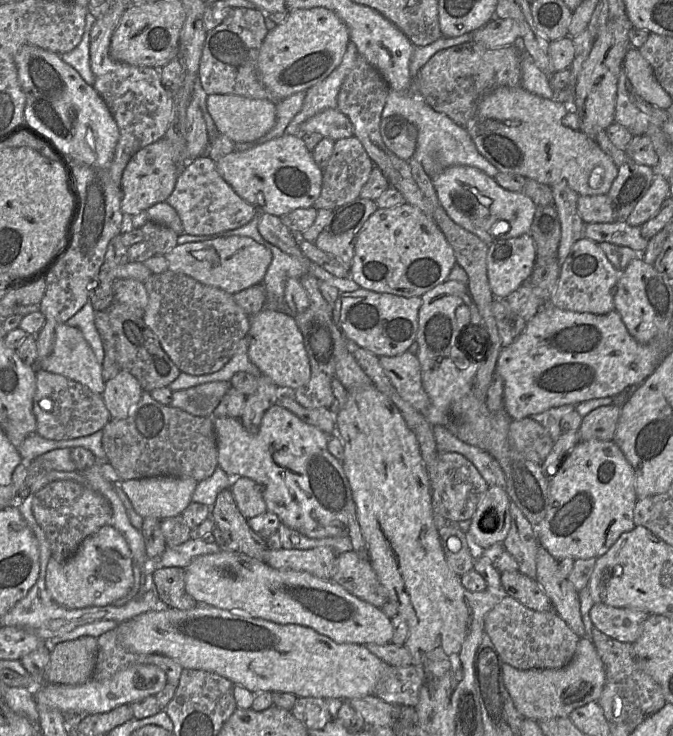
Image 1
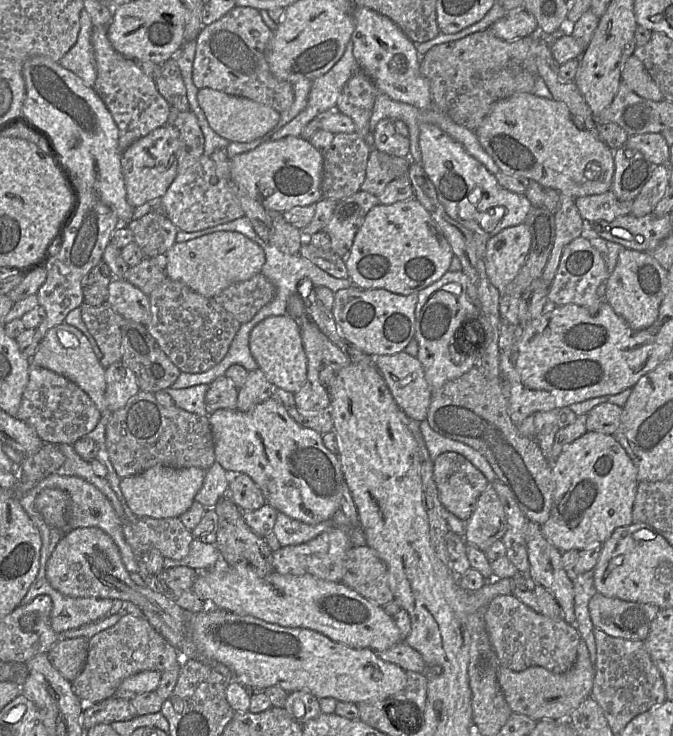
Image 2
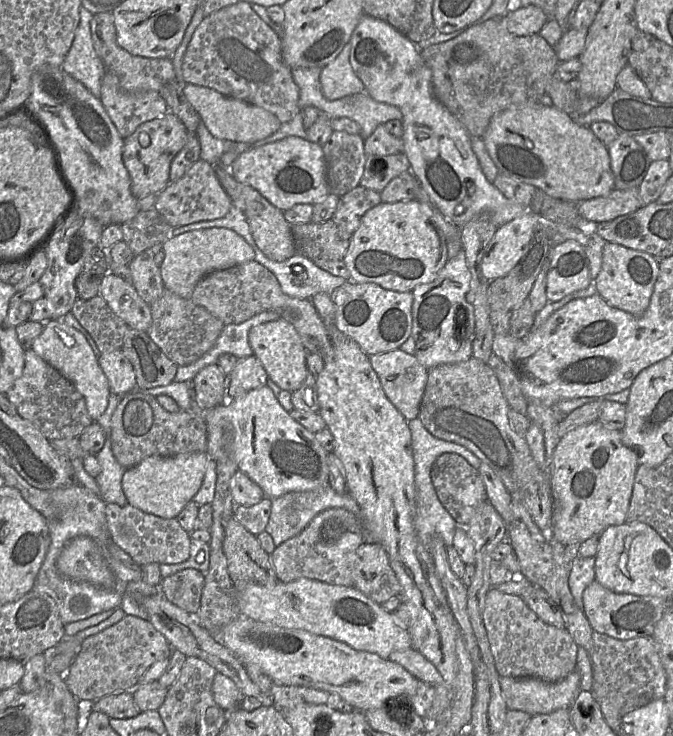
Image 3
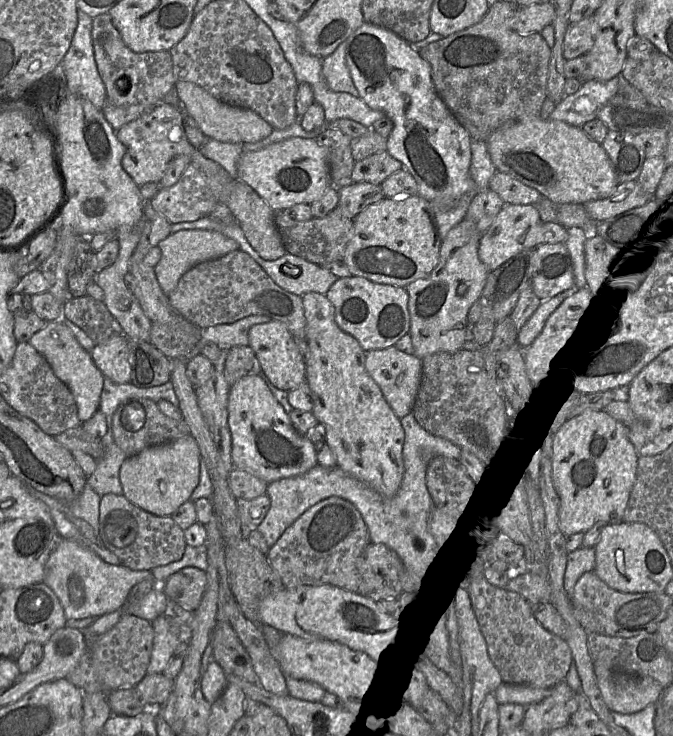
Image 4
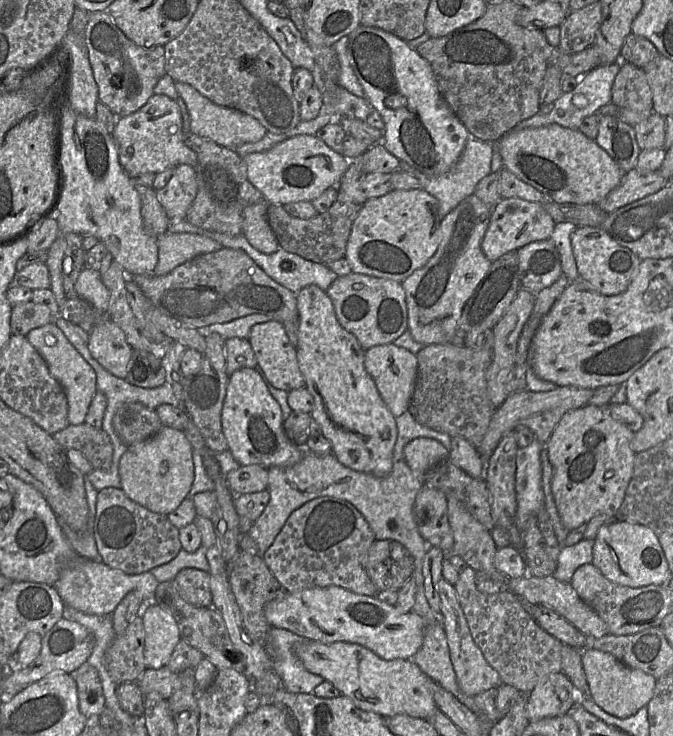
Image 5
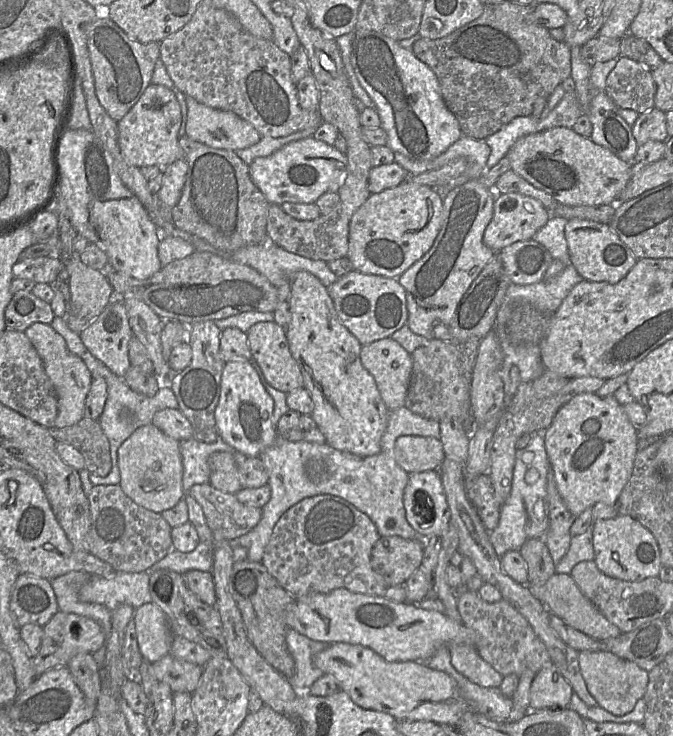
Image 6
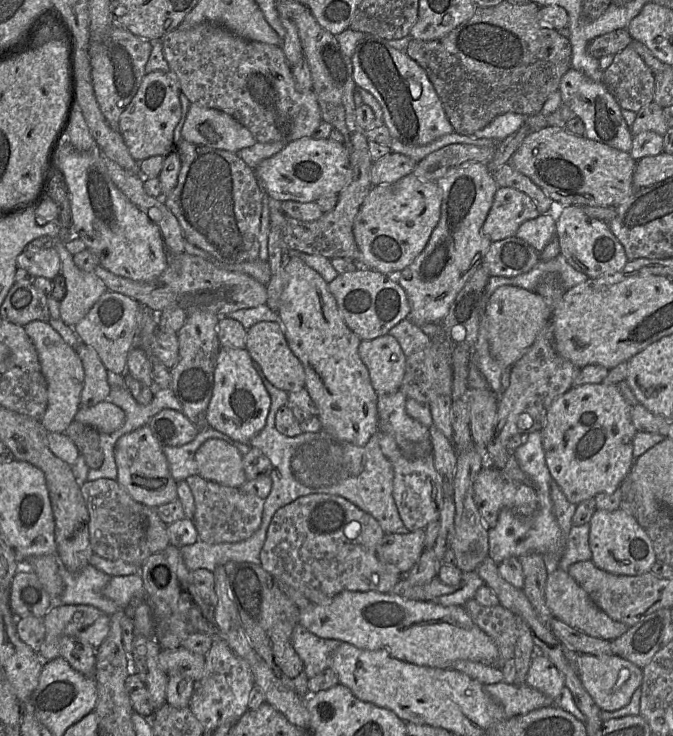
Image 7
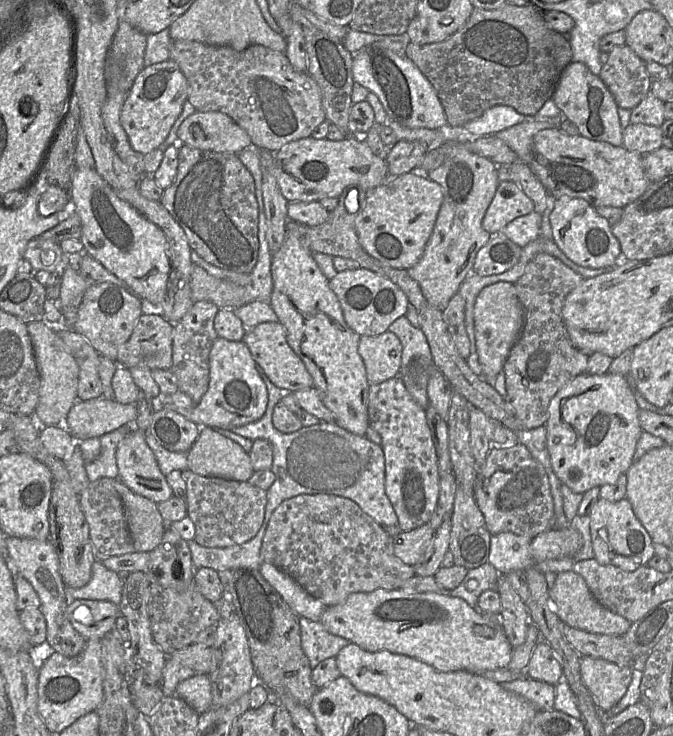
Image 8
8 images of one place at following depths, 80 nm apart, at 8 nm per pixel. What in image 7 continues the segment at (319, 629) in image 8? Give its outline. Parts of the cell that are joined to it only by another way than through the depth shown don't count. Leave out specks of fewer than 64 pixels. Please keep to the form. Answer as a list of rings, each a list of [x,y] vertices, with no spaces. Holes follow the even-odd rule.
[[[297,624],[291,636],[292,646],[301,659],[308,679],[329,667],[335,649],[344,642],[320,638]]]

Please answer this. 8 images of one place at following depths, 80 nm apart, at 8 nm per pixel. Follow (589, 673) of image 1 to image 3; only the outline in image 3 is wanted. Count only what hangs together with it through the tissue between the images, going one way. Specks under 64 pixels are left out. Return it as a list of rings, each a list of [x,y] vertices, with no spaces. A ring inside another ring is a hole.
[[[577,670],[557,682],[539,678],[500,676],[500,687],[509,710],[534,716],[570,708],[581,692],[581,676]]]

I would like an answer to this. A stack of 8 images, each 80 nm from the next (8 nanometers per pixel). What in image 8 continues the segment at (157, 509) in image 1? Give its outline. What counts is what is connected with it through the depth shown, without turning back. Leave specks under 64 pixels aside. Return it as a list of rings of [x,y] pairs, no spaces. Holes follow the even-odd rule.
[[[132,430],[116,448],[118,479],[131,491],[158,504],[173,496],[156,458],[145,441],[145,432]]]

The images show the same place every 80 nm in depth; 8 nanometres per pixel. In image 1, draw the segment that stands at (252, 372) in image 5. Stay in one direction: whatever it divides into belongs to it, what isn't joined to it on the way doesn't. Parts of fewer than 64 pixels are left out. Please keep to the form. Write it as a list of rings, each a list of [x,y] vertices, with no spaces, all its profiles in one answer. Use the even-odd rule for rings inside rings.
[[[280,405],[270,407],[264,414],[257,433],[248,432],[238,418],[212,418],[218,450],[218,466],[228,475],[247,477],[262,486],[267,510],[275,513],[286,526],[310,538],[327,538],[347,533],[350,515],[355,515],[349,481],[342,463],[328,450],[328,437],[318,428],[306,424]]]

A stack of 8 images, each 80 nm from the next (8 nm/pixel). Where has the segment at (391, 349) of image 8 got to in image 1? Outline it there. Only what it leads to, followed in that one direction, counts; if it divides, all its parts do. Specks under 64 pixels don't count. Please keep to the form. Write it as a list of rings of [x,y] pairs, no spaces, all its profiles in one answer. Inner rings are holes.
[[[405,352],[398,356],[380,356],[379,362],[399,396],[422,414],[428,407],[417,355]]]

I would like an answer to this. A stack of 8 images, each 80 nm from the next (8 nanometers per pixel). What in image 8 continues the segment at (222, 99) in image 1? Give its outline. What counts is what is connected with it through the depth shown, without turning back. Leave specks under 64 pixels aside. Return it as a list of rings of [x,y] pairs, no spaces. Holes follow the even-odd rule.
[[[195,111],[180,125],[177,136],[179,144],[189,145],[205,151],[239,153],[245,148],[253,148],[248,133],[222,112]]]

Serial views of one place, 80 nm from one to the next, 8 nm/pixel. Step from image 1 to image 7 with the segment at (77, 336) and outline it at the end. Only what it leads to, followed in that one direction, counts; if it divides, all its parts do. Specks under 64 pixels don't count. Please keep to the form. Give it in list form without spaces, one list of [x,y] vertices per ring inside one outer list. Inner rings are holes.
[[[32,321],[24,327],[39,359],[41,372],[47,383],[47,407],[41,425],[50,432],[63,433],[74,421],[80,408],[80,395],[84,382],[84,370],[80,358],[73,348],[47,322]]]

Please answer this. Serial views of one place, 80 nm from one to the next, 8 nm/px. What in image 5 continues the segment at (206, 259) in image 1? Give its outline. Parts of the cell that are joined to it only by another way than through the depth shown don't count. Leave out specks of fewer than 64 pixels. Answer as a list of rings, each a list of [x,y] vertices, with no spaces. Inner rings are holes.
[[[165,233],[158,237],[158,263],[153,271],[157,276],[170,273],[177,266],[202,254],[214,252],[223,248],[215,240],[192,233]]]

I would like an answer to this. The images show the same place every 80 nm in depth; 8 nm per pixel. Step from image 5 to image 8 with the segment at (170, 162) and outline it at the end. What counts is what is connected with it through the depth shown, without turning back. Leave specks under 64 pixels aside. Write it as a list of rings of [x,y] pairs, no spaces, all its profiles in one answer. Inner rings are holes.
[[[173,60],[144,67],[134,80],[120,115],[131,147],[143,155],[160,148],[181,114],[187,97],[187,80]]]

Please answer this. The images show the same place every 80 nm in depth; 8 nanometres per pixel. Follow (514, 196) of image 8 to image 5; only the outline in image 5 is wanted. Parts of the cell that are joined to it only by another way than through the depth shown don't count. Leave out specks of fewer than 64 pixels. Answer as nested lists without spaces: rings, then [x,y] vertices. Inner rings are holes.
[[[501,198],[492,209],[490,222],[481,243],[482,251],[491,262],[494,262],[502,255],[517,251],[531,242],[548,240],[555,224],[540,203],[521,198]]]

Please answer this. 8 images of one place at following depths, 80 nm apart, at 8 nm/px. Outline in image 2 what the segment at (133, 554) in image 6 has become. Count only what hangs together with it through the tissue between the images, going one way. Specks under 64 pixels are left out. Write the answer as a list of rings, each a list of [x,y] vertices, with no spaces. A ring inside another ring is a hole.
[[[137,517],[135,521],[122,521],[123,535],[137,557],[151,548],[158,549],[164,558],[180,560],[189,553],[194,537],[180,517]]]

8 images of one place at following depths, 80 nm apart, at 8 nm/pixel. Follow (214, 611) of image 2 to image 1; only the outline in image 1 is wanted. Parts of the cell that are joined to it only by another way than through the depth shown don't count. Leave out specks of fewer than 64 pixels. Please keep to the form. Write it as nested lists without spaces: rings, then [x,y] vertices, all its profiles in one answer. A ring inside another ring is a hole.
[[[199,605],[193,609],[180,610],[166,607],[161,610],[149,611],[139,614],[133,618],[120,622],[116,626],[117,640],[128,651],[139,654],[160,654],[172,658],[184,669],[203,670],[218,674],[235,685],[240,685],[251,692],[285,692],[297,697],[313,697],[322,699],[351,700],[373,695],[374,689],[385,674],[388,664],[372,654],[365,645],[359,644],[338,644],[329,637],[316,632],[314,629],[297,624],[277,624],[262,618],[254,618],[244,614],[230,612],[229,610],[216,608],[210,605]]]

